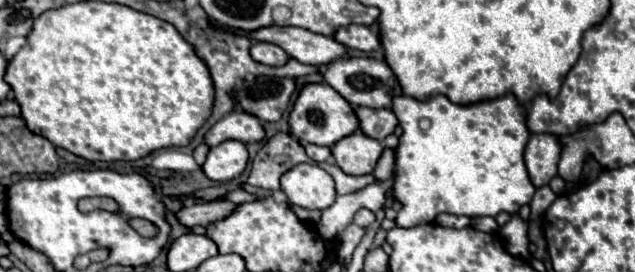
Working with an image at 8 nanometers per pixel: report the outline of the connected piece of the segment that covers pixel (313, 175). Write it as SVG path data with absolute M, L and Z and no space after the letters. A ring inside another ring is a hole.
M298 164L280 182L288 200L306 210L326 210L336 200L332 176L318 164Z

